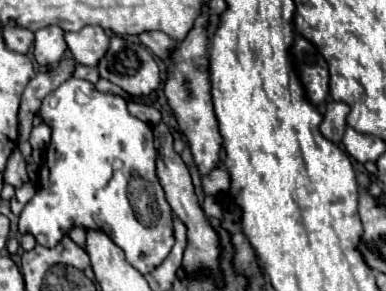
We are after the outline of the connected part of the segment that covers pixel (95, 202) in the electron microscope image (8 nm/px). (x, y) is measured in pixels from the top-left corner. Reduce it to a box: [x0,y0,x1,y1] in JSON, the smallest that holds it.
[18,77,174,273]

